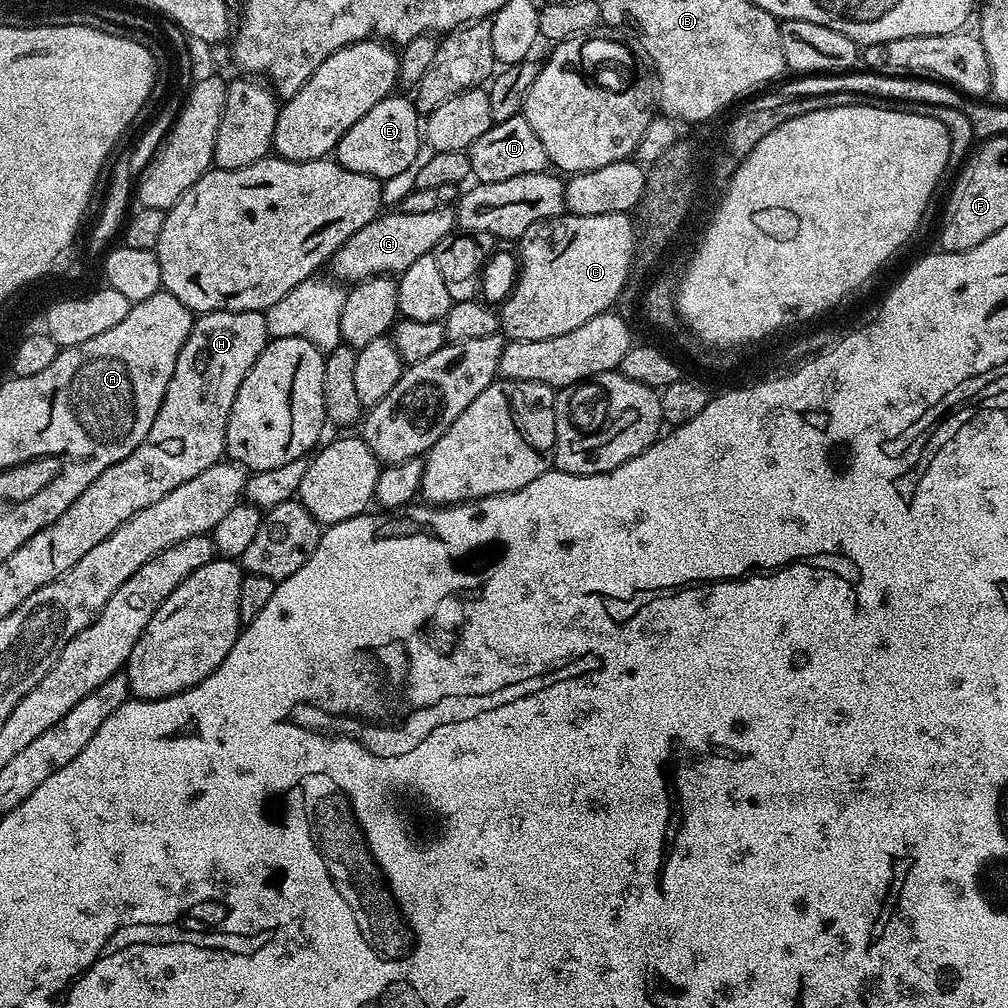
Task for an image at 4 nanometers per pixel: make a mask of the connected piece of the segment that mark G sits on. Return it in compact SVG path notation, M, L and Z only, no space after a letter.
M451 207L414 214L403 210L388 210L355 232L336 251L330 261L331 275L337 281L359 282L371 276L386 276L404 272L418 258L435 253L438 242L457 227L456 214Z

